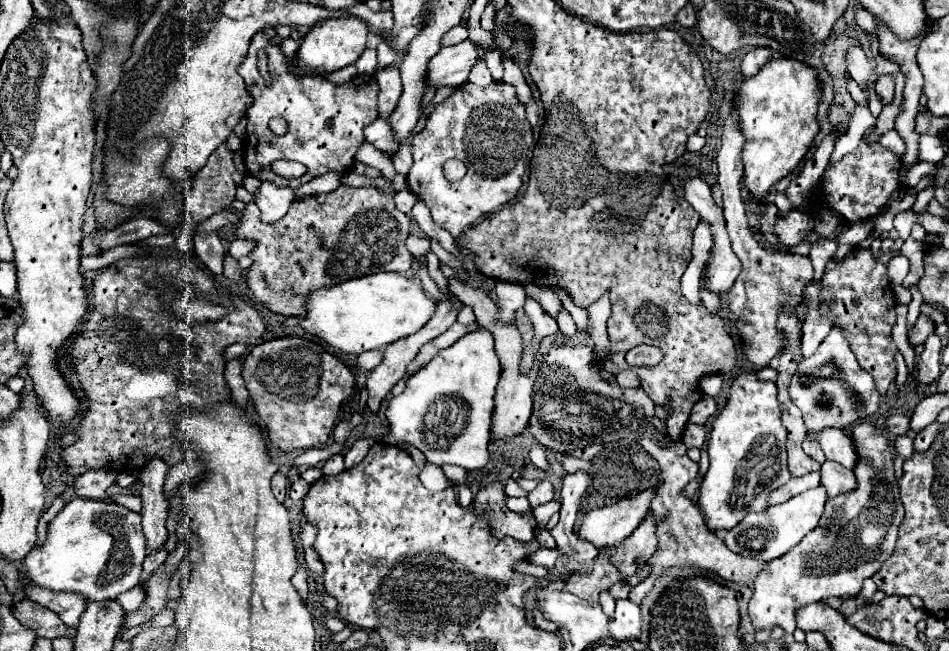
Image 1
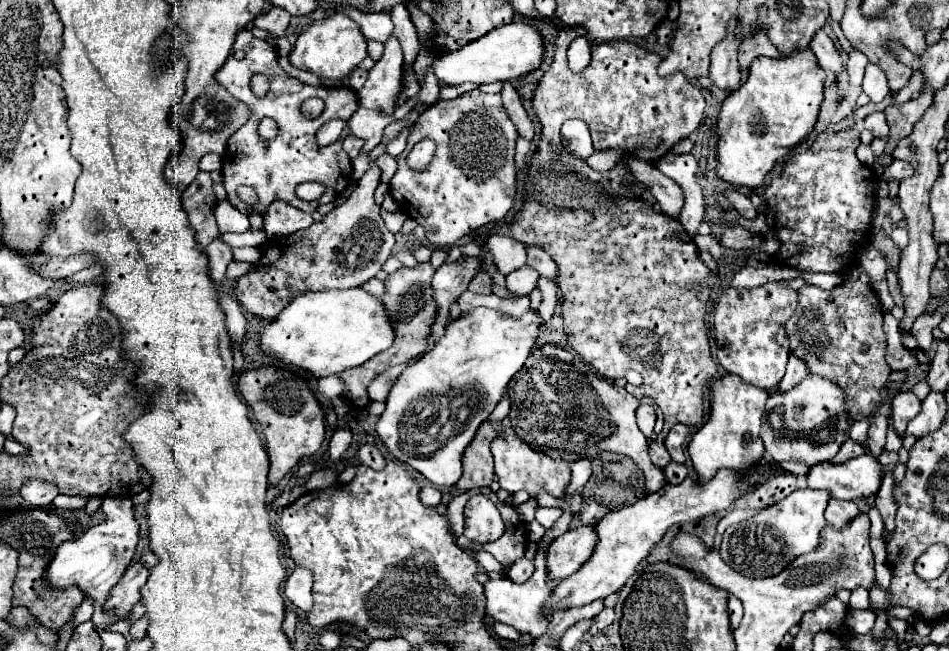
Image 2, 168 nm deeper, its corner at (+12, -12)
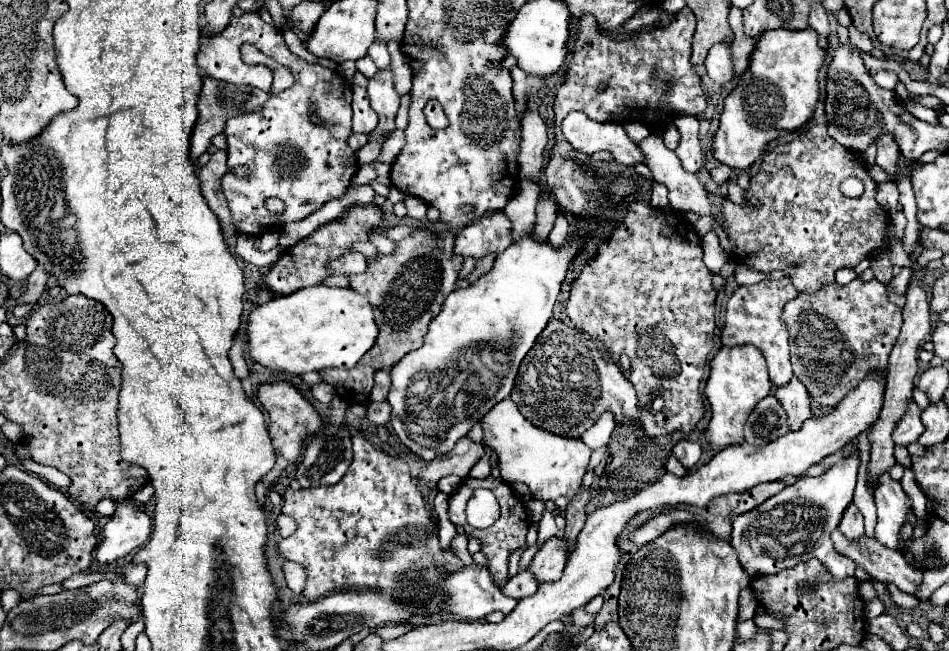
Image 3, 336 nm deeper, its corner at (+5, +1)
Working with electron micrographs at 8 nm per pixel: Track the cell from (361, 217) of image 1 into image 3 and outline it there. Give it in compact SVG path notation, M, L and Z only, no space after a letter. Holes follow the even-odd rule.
M369 202L369 204L355 204L349 210L345 210L345 214L341 218L335 218L323 226L319 226L311 236L303 238L301 242L297 242L295 246L287 248L281 258L271 266L271 270L265 274L265 286L273 296L287 296L299 288L309 288L315 284L321 284L325 278L331 276L329 272L329 262L337 260L351 250L351 246L355 242L369 242L371 234L385 234L383 228L385 222L385 214L383 210Z

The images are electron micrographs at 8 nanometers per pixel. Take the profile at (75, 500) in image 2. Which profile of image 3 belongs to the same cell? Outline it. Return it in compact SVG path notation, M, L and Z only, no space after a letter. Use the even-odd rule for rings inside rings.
M19 460L19 462L23 464L27 472L33 472L40 477L43 476L56 487L67 489L71 484L70 478L54 467L44 466L33 462L33 460Z

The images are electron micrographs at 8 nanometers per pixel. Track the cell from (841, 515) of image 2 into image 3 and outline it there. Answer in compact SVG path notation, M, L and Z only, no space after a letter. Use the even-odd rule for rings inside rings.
M851 502L847 506L847 510L843 512L839 530L847 536L847 538L859 538L863 536L863 514L857 510L857 506Z

